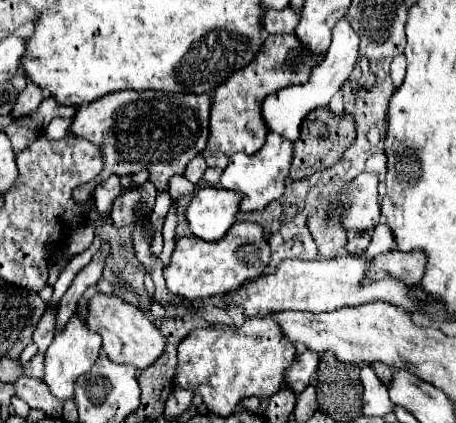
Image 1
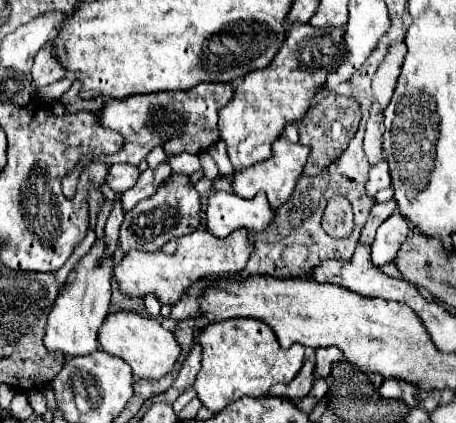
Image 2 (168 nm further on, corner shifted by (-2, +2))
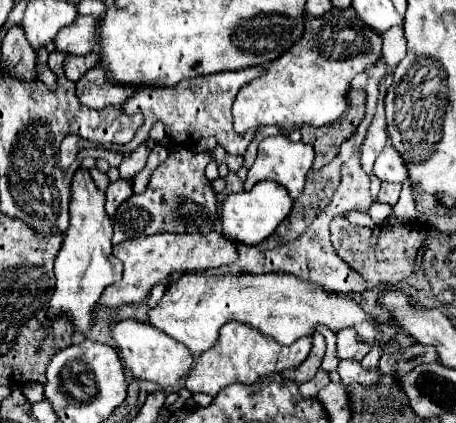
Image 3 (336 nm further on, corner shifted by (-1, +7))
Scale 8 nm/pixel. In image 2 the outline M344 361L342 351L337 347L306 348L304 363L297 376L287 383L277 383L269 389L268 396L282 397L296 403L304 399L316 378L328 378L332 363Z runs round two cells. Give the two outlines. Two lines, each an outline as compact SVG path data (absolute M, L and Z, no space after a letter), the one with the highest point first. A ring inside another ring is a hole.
M320 347L314 350L315 369L314 376L316 378L328 378L332 369L332 363L344 361L342 351L337 347Z
M306 348L304 363L297 376L287 383L277 383L269 389L268 396L282 397L288 399L289 402L296 403L300 399L304 399L312 388L315 369L314 349Z

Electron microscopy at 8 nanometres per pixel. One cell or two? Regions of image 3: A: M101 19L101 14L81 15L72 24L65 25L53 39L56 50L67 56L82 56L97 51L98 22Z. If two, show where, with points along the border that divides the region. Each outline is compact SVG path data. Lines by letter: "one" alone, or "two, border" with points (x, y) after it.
A: one

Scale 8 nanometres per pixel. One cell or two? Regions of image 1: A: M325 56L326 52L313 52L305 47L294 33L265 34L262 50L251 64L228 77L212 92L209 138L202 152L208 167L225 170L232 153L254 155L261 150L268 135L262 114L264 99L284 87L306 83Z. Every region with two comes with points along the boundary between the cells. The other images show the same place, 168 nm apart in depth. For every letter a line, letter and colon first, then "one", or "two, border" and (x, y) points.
A: one

